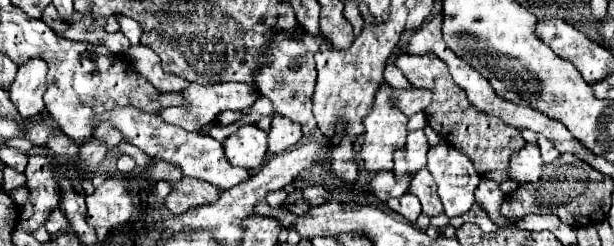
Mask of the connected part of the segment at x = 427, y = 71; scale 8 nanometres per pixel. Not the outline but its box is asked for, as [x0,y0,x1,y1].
[396,54,526,172]

